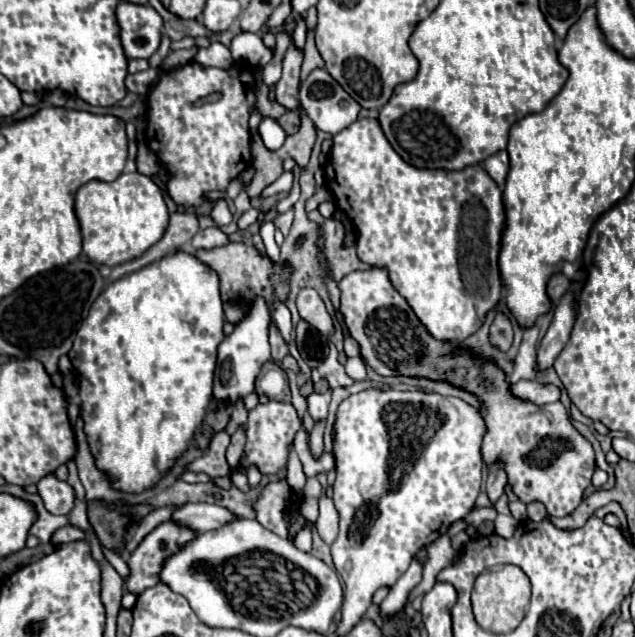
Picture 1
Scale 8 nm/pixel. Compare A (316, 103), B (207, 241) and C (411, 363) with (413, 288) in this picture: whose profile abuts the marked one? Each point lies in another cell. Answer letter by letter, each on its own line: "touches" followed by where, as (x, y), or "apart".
A: touches (345, 127)
B: apart
C: touches (411, 307)

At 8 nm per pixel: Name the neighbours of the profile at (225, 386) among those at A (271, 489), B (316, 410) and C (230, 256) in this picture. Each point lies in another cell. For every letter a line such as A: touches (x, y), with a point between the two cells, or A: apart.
A: apart
B: apart
C: touches (253, 305)

